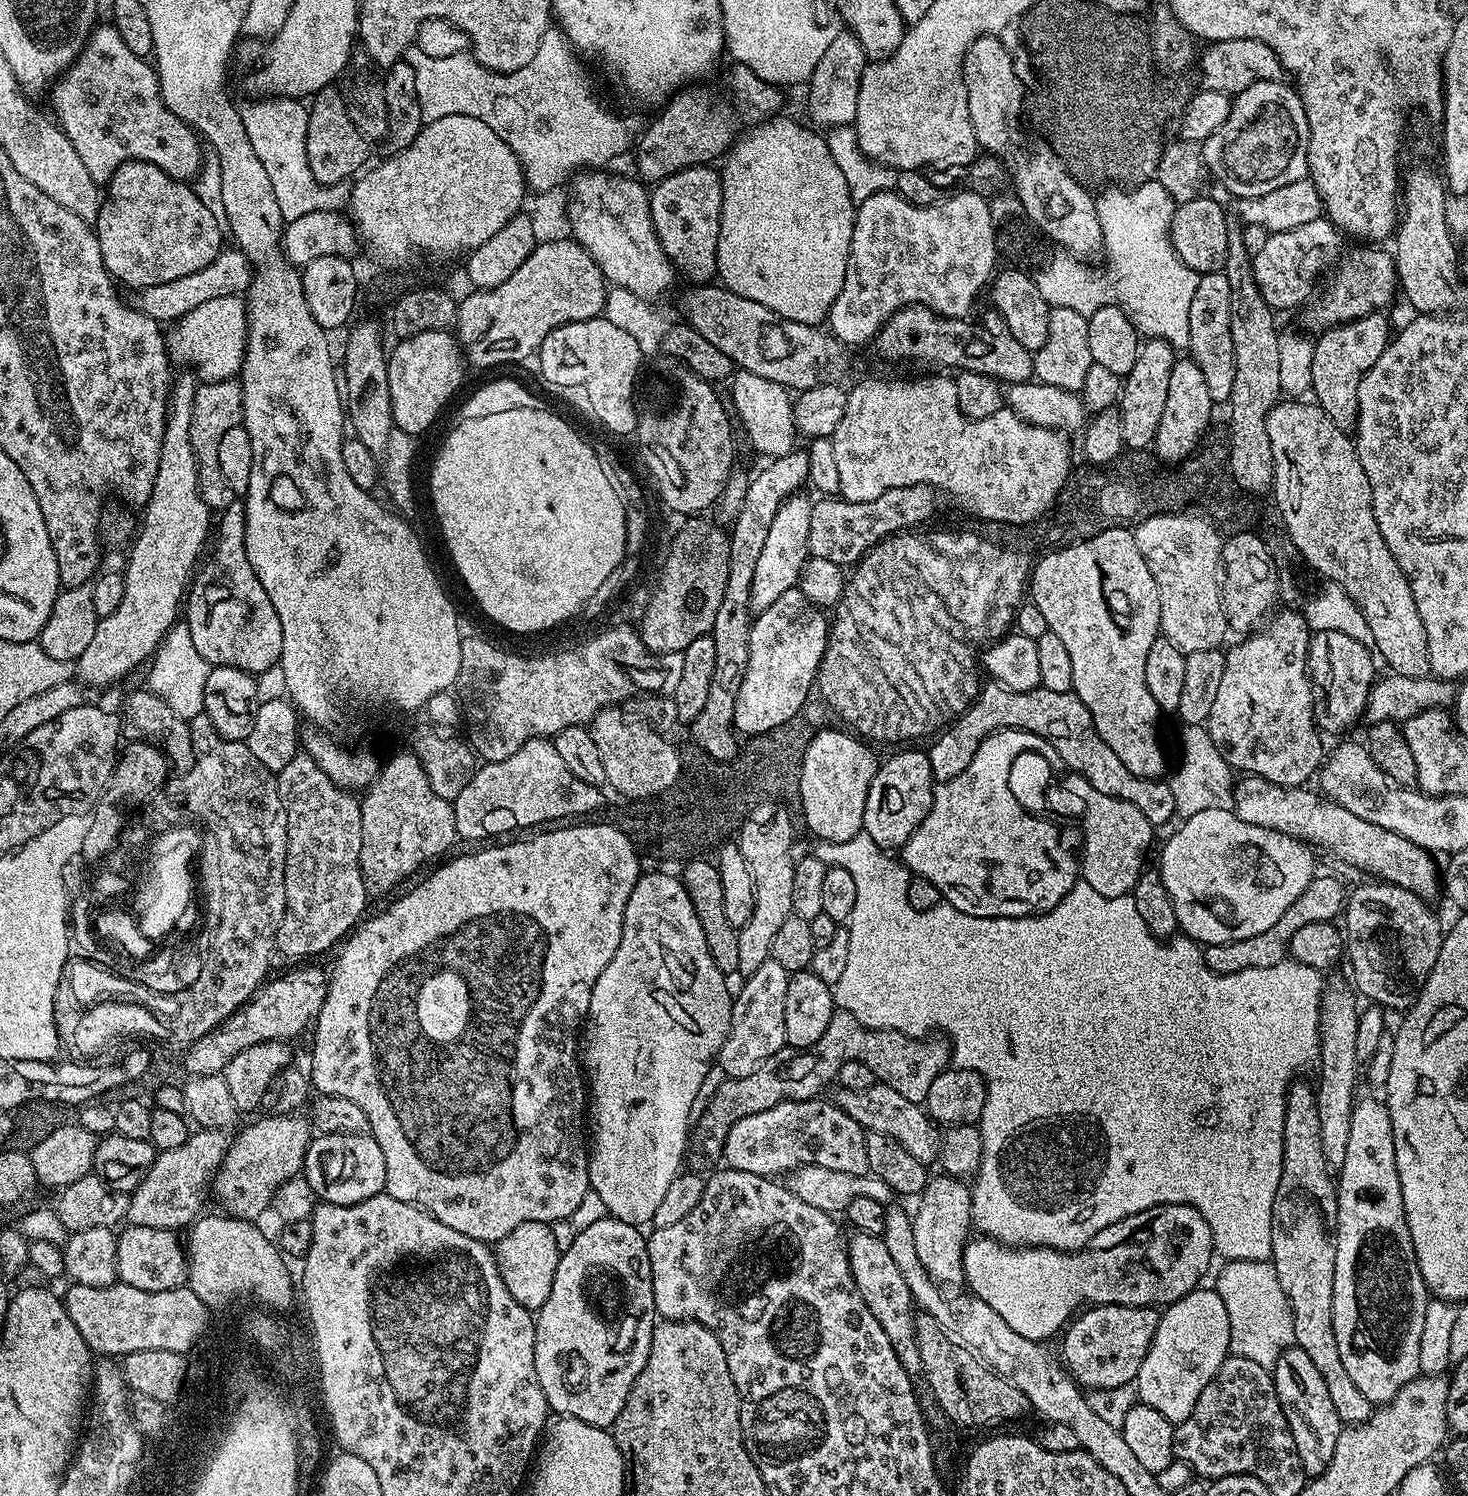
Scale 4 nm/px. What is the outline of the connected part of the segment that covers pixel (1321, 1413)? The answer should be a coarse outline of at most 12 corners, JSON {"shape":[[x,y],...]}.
{"shape":[[1306,1350],[1272,1381],[1305,1477],[1322,1475],[1342,1425]]}

